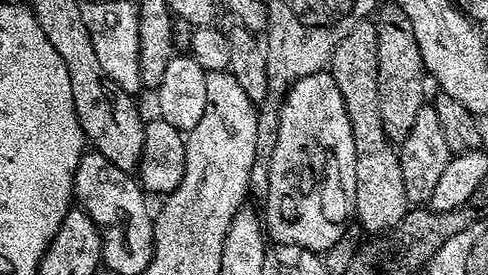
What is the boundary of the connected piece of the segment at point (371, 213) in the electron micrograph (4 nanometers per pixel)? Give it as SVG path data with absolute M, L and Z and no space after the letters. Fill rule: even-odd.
M369 19L353 25L351 31L339 39L327 66L333 74L335 87L343 95L347 119L351 119L351 135L355 139L355 221L364 232L373 234L395 220L403 220L411 209L407 191L403 188L401 154L383 131L379 115L379 43L376 24Z

